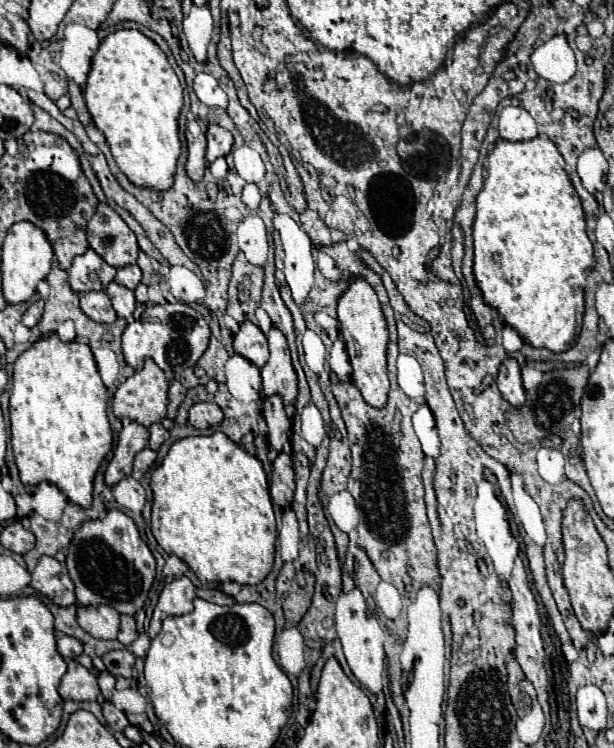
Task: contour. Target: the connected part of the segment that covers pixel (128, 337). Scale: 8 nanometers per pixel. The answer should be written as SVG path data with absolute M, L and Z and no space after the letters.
M183 302L145 308L135 324L129 324L123 332L123 356L129 366L139 370L145 358L153 358L165 372L181 372L197 364L209 344L209 326L203 316Z

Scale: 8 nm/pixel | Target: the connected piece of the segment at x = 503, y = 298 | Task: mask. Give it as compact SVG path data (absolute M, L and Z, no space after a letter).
M533 138L529 142L509 142L509 140L499 140L495 144L495 150L489 154L489 166L487 166L487 176L483 182L483 190L477 194L475 198L475 206L477 206L477 214L475 214L475 222L473 222L473 252L475 252L475 260L473 260L473 276L475 282L479 286L479 290L483 292L483 300L487 306L495 308L503 322L507 326L511 326L513 330L517 330L517 334L523 338L523 342L535 346L535 348L547 348L551 352L565 352L573 346L579 328L583 324L583 286L585 286L585 278L589 274L589 270L593 270L595 266L595 256L593 256L593 244L587 238L585 232L585 218L583 218L583 208L581 208L581 200L579 194L575 192L565 168L565 160L561 158L557 146L549 140L549 138Z

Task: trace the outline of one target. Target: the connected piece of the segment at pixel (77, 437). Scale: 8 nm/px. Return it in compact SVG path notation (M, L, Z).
M49 334L23 352L13 366L13 392L9 398L11 446L15 464L23 484L55 484L69 502L89 508L93 502L93 480L105 454L111 450L113 436L107 418L107 388L101 382L95 358L83 342L61 342L57 334Z

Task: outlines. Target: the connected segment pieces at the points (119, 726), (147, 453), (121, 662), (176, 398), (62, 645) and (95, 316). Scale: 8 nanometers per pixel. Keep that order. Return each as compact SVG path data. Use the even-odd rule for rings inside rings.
M103 702L103 716L105 716L107 724L109 724L113 730L123 732L123 730L129 726L129 722L127 722L125 714L123 714L121 710L117 710L111 702Z
M151 448L141 450L141 452L135 456L135 462L133 462L133 474L131 474L131 476L137 478L137 480L141 480L143 474L153 466L155 458L157 458L157 454L155 454Z
M127 648L123 650L113 650L109 654L103 656L103 662L107 666L107 670L113 676L123 676L123 678L131 678L133 674L133 664L135 664L135 654L129 652Z
M171 382L171 388L169 388L169 418L173 420L175 418L175 414L177 414L177 408L179 408L179 404L183 402L183 398L185 398L185 394L187 394L187 388L181 384L181 382Z
M61 636L61 638L57 638L57 650L63 658L79 658L83 652L83 644L77 638Z
M95 290L95 292L83 292L79 294L81 300L81 310L95 322L115 322L117 314L111 306L109 296L103 290Z

